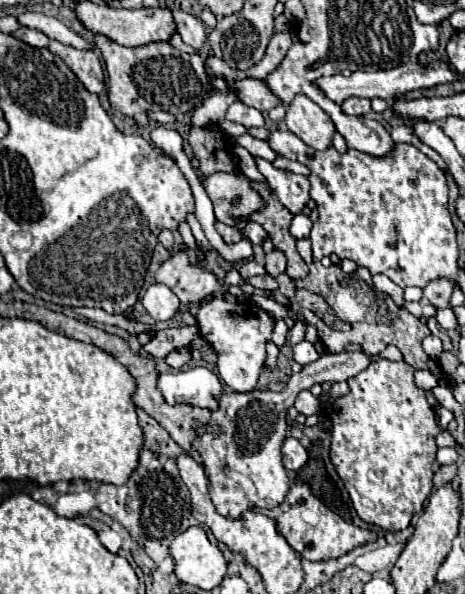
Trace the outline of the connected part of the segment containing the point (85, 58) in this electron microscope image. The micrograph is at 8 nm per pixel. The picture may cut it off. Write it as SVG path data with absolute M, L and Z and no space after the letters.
M56 40L50 42L48 50L58 54L66 66L78 76L78 80L86 86L86 90L100 94L104 90L104 70L100 56L94 50L76 50L72 46L64 46Z

